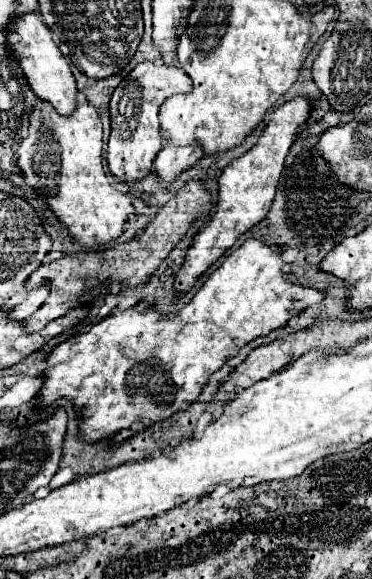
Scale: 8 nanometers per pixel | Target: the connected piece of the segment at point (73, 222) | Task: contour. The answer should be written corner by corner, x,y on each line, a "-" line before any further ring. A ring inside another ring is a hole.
37,97
29,117
27,137
17,149
17,163
27,185
47,197
49,207
67,225
69,235
85,247
99,247
117,239
123,233
127,215
133,213
131,195
117,191
105,173
101,135
101,119
87,99
77,103
69,117
63,117
47,101

